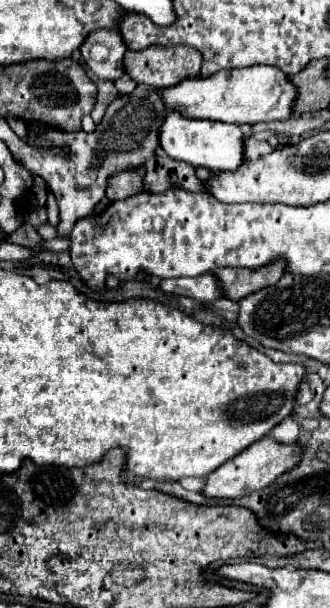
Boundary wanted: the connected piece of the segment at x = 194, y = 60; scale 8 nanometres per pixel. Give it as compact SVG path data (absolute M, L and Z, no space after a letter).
M151 45L143 51L127 51L123 63L137 83L161 89L187 77L197 77L201 53L189 45Z

